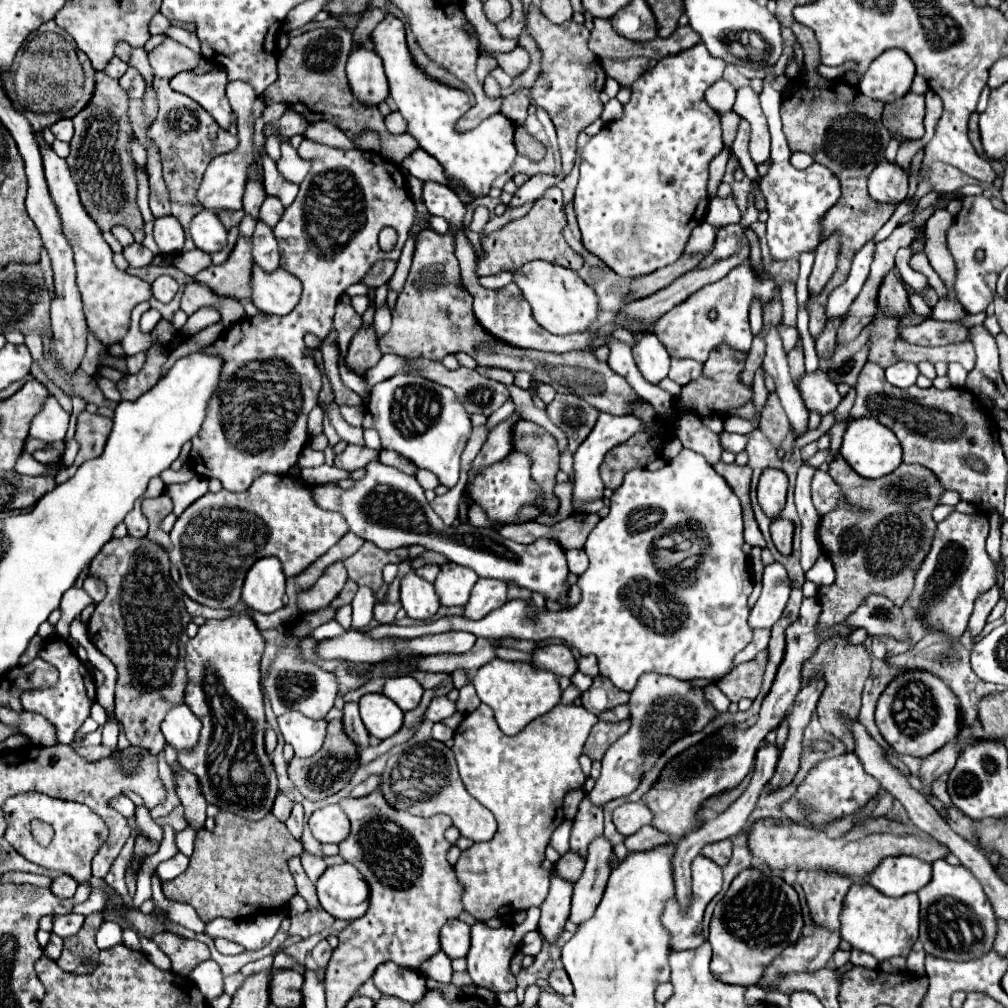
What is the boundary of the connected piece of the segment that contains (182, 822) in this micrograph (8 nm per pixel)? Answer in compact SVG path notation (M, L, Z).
M178 806L178 808L174 808L172 810L172 814L170 816L166 816L166 818L160 818L160 820L156 820L158 824L162 824L162 822L168 822L176 832L180 832L180 830L184 830L186 826L188 826L188 820L184 818L184 806Z

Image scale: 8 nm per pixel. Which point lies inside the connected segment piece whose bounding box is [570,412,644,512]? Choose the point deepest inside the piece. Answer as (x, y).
(609, 430)

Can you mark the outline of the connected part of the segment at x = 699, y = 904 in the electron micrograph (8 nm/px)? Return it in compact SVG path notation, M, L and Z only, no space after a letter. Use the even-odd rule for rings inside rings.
M698 854L692 860L692 906L690 920L694 924L702 924L702 914L708 902L722 888L722 868L714 864L710 858Z

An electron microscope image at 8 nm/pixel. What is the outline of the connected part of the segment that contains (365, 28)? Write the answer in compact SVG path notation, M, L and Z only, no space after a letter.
M378 8L368 10L364 14L364 18L362 18L362 22L358 24L358 28L354 30L354 42L360 42L360 40L366 42L368 36L370 36L370 32L384 20L384 16L386 16L386 10L378 10Z

